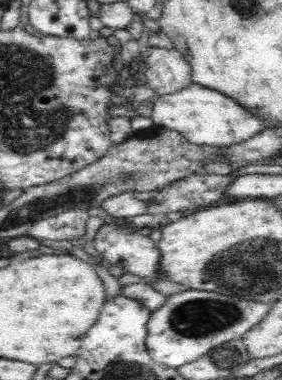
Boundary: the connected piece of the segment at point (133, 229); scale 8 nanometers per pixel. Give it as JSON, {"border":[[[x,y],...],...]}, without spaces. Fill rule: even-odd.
{"border":[[[107,218],[106,222],[97,231],[93,245],[108,263],[122,267],[126,273],[134,273],[147,279],[147,281],[160,281],[159,274],[159,249],[157,244],[147,235],[141,235],[139,229],[129,221],[118,221],[117,219]]]}

